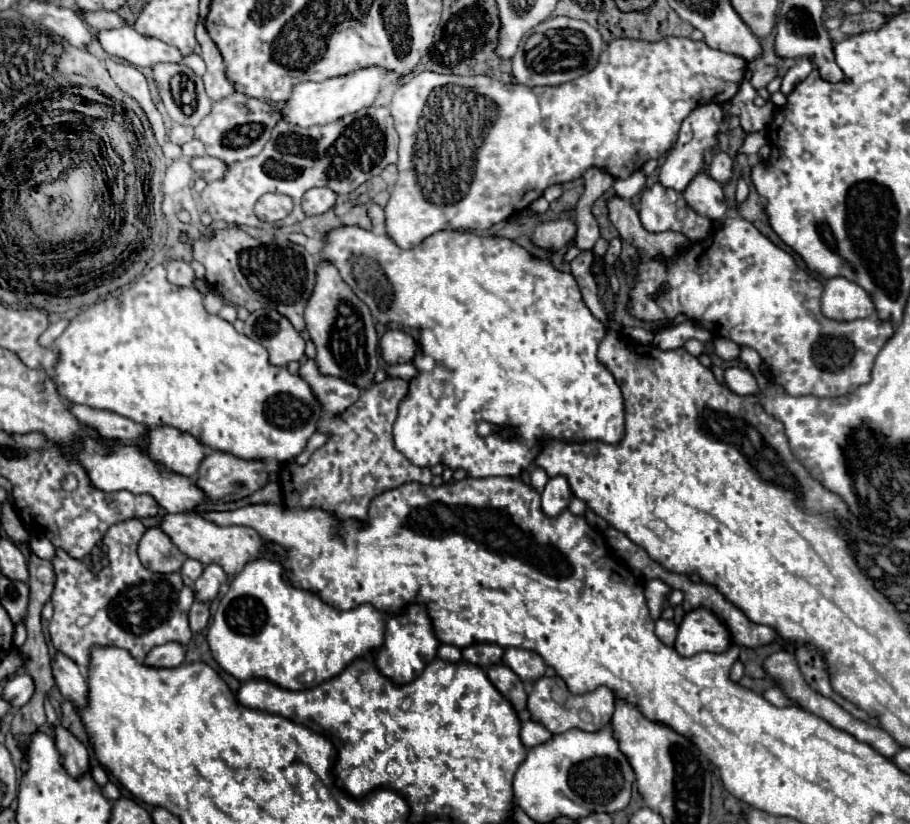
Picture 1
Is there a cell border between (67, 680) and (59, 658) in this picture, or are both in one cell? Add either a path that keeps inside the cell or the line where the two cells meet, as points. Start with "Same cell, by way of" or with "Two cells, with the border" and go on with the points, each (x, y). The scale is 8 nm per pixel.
Same cell, by way of (74, 677)

